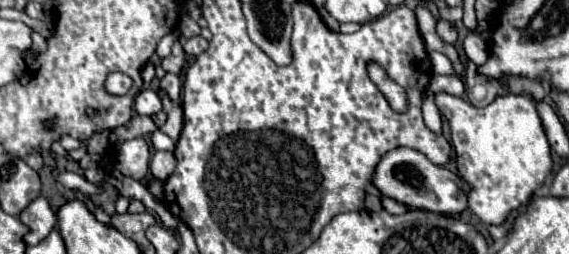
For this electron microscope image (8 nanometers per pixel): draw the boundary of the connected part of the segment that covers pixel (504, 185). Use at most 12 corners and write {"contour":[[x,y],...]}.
{"contour":[[438,93],[472,213],[504,223],[552,171],[534,101]]}

